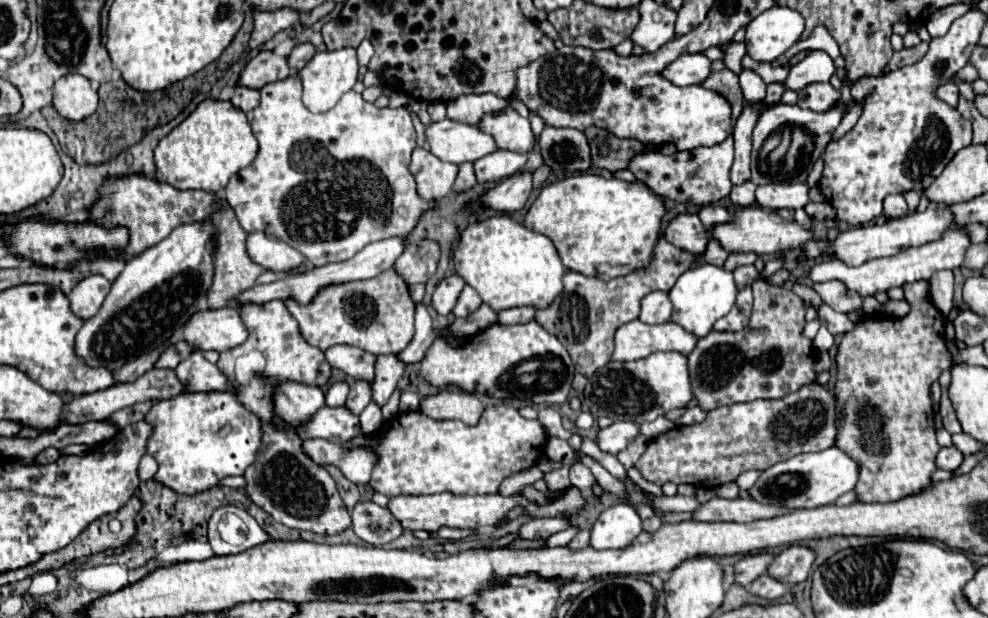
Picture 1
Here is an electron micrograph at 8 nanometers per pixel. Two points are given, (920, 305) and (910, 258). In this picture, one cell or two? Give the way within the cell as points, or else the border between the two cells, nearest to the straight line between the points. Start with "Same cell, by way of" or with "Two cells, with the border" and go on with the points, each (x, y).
Two cells, with the border (902, 287), (904, 286), (904, 284), (917, 282), (918, 280), (924, 279), (928, 281)

